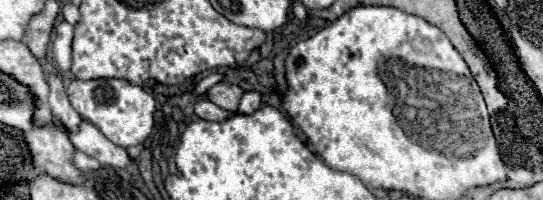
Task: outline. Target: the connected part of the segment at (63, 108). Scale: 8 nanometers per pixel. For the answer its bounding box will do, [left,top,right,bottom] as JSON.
[47,74,81,130]

